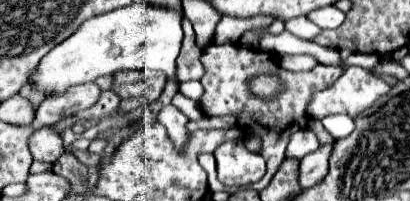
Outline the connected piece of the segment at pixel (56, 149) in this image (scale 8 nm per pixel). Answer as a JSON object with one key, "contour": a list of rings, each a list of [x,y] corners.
{"contour":[[[42,127],[28,139],[30,153],[36,161],[54,163],[62,155],[62,139],[52,127]]]}

